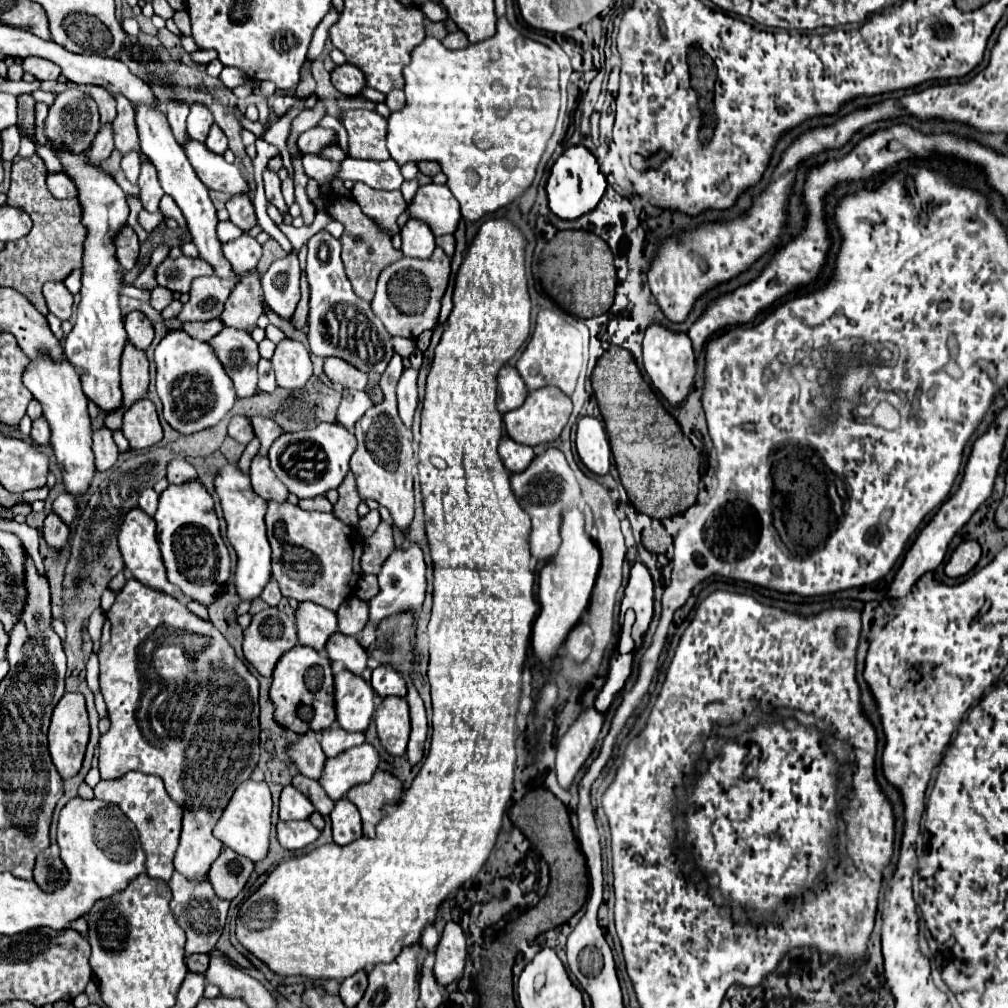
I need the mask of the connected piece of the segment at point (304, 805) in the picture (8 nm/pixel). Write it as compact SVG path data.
M286 785L280 795L280 821L300 821L308 819L314 811L314 805L306 795L302 795L292 785Z

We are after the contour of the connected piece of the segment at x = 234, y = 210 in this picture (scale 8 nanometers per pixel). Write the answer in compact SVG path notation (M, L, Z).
M238 193L238 195L232 195L228 201L226 201L226 209L230 213L230 221L240 227L242 231L246 229L252 229L256 225L256 213L254 213L254 205L252 205L252 199L246 195L246 193Z

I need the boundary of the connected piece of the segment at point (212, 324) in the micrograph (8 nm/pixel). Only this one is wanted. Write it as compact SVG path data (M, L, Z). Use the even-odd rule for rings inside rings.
M220 319L214 321L206 321L206 323L184 323L182 325L184 331L188 331L194 339L200 341L210 341L214 335L218 335L224 329L224 323Z

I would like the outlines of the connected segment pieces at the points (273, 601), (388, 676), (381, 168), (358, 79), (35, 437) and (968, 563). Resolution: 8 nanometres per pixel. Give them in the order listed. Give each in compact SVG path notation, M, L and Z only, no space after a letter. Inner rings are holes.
M274 579L268 583L268 587L262 591L262 595L260 595L268 605L278 605L280 603L280 599L282 599L282 593L280 593L280 589L278 589L278 583L274 583Z
M378 667L372 671L372 687L380 697L404 697L406 695L406 681L390 667Z
M344 159L340 161L340 171L334 179L362 179L374 189L400 189L404 183L400 165L394 159L386 161L362 161L362 159Z
M350 63L338 65L332 69L330 73L334 87L344 93L344 95L360 95L362 87L366 85L366 79L362 75L362 71Z
M40 417L32 423L32 433L30 433L34 445L38 447L48 447L48 439L50 439L50 429L46 427L46 419Z
M964 541L956 547L956 551L952 553L950 561L946 563L946 575L948 577L962 577L966 575L980 559L982 555L982 549L976 541Z

